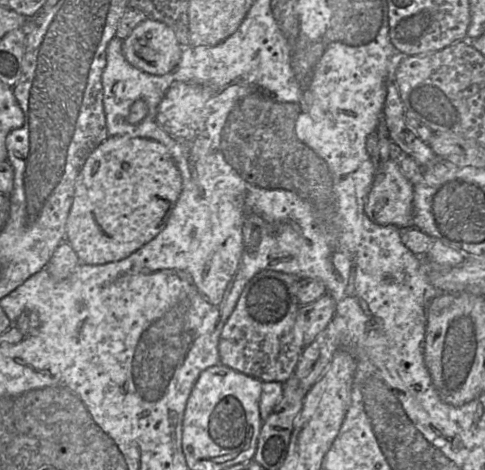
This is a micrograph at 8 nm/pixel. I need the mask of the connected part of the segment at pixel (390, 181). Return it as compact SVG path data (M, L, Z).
M393 160L384 162L376 171L368 192L364 212L379 225L413 227L413 184Z

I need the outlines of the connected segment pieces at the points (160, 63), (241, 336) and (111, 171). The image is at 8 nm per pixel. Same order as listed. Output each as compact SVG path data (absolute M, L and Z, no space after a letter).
M157 20L140 22L122 41L122 52L134 67L152 75L165 75L178 65L183 47L174 31Z
M263 270L245 286L220 335L220 364L265 382L285 383L293 374L305 347L295 335L295 322L300 305L297 297L298 278L293 275Z
M110 136L91 152L76 178L65 240L83 264L124 259L165 228L181 190L181 174L163 144L142 137Z

